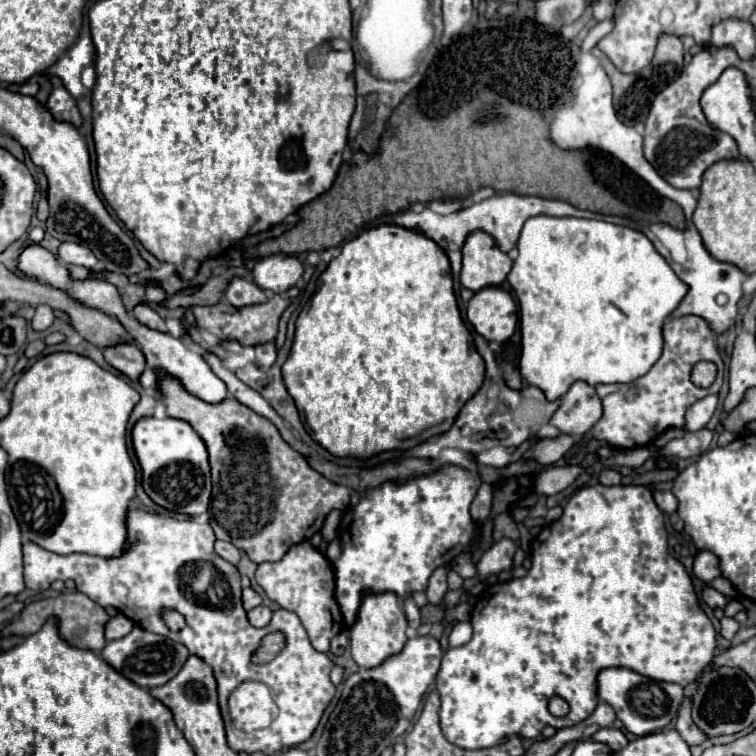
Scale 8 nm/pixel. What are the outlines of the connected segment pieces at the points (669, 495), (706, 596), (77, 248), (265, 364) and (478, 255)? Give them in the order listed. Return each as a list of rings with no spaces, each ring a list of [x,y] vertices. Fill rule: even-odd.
[[[671,490],[655,492],[653,496],[655,496],[655,502],[657,502],[657,506],[659,506],[663,512],[667,512],[667,514],[673,514],[673,512],[677,510],[677,498],[673,496],[673,492],[671,492]]]
[[[703,588],[701,598],[709,608],[725,608],[729,604],[729,598],[725,594],[713,590],[713,588]]]
[[[63,242],[59,248],[59,258],[65,264],[77,264],[77,266],[85,266],[91,270],[97,266],[95,254],[87,246],[81,246],[75,242]]]
[[[267,342],[267,344],[259,344],[255,348],[255,364],[261,366],[261,368],[269,368],[273,362],[275,362],[275,356],[277,356],[277,348],[273,342]]]
[[[473,232],[463,246],[461,284],[473,292],[487,286],[501,286],[511,272],[513,260],[497,248],[485,232]]]

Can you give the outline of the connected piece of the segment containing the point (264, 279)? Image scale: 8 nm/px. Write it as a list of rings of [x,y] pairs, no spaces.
[[[273,254],[257,260],[257,264],[251,270],[253,282],[271,294],[283,294],[303,274],[303,264],[289,254]]]

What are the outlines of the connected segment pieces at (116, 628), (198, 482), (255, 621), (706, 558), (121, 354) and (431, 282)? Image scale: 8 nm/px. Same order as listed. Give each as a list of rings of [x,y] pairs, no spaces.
[[[117,614],[115,618],[111,618],[111,620],[107,622],[105,638],[107,638],[107,642],[111,642],[111,640],[119,640],[119,638],[127,636],[127,634],[131,632],[131,628],[133,628],[133,622],[131,622],[131,626],[129,626],[129,618],[123,616],[123,614]]]
[[[141,418],[133,428],[133,448],[143,470],[143,488],[149,498],[169,512],[199,516],[211,500],[211,468],[203,438],[177,418]]]
[[[257,606],[257,608],[253,608],[253,610],[249,610],[249,622],[253,624],[253,626],[267,626],[269,622],[271,622],[271,616],[273,616],[273,610],[271,608],[267,608],[267,606]]]
[[[707,550],[699,552],[699,554],[697,554],[697,558],[695,558],[693,572],[695,572],[695,576],[697,576],[699,580],[703,580],[703,582],[711,582],[713,578],[721,576],[717,556],[715,556],[715,554],[709,554]]]
[[[113,346],[113,350],[103,350],[103,354],[105,360],[121,374],[135,382],[141,378],[145,370],[145,356],[137,346]]]
[[[379,224],[377,228],[369,228],[359,236],[343,242],[339,256],[335,256],[325,272],[317,278],[317,292],[309,302],[309,310],[301,312],[297,318],[295,340],[289,352],[289,358],[283,364],[283,380],[293,396],[297,410],[303,414],[305,424],[315,442],[319,442],[333,456],[353,456],[353,458],[371,458],[383,450],[391,448],[413,448],[437,434],[443,434],[453,426],[453,418],[457,418],[457,410],[481,388],[485,378],[485,364],[479,352],[473,346],[471,334],[461,320],[461,312],[457,306],[457,298],[453,292],[451,264],[441,246],[427,238],[419,230],[395,226],[395,224]]]

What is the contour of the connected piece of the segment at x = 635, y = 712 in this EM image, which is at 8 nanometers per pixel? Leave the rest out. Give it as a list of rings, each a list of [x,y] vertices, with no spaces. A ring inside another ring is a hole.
[[[607,668],[597,676],[597,692],[599,698],[611,704],[617,712],[617,718],[625,724],[625,728],[635,736],[645,736],[655,730],[661,730],[671,724],[677,716],[679,704],[683,702],[683,686],[671,682],[651,680],[627,668]]]

